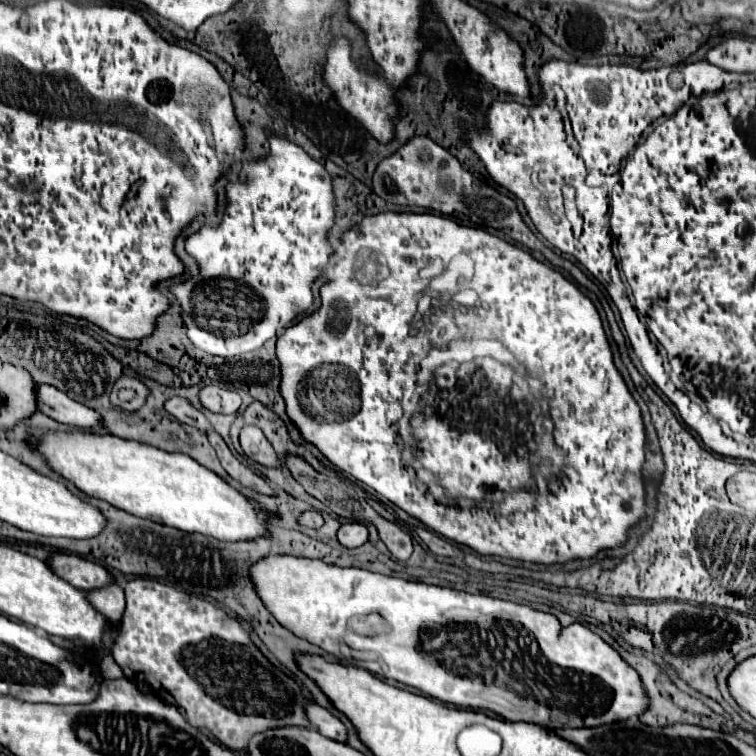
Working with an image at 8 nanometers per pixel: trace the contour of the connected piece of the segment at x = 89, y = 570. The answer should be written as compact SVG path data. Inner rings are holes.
M55 553L47 559L51 571L81 591L91 591L113 583L113 577L99 563L69 553Z

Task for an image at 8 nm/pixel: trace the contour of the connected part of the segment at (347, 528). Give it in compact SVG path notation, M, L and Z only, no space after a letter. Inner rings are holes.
M345 523L337 531L337 539L343 547L361 547L367 541L367 529L363 523Z

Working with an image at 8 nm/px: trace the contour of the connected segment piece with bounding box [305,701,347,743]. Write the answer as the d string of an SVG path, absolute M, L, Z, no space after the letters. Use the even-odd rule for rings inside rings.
M309 701L309 703L305 705L305 713L307 713L309 723L311 723L321 735L325 735L325 737L329 737L329 739L333 739L333 741L341 741L341 743L347 741L345 725L343 725L337 717L333 717L327 709L323 709L323 707L319 707L317 703Z

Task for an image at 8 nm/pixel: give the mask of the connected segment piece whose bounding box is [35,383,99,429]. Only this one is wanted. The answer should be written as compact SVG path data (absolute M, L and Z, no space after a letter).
M45 383L35 385L35 395L37 395L37 409L59 423L77 429L91 429L99 425L99 413L79 405L77 401L71 401L63 391L55 389L53 385Z

